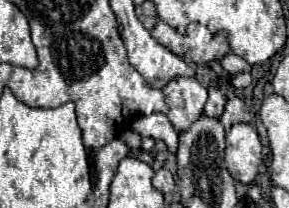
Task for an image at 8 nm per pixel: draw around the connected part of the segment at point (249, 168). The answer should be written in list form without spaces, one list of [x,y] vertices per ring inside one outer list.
[[[235,124],[227,132],[227,144],[225,144],[225,166],[229,174],[249,186],[257,172],[261,162],[261,142],[257,132],[251,124]]]

